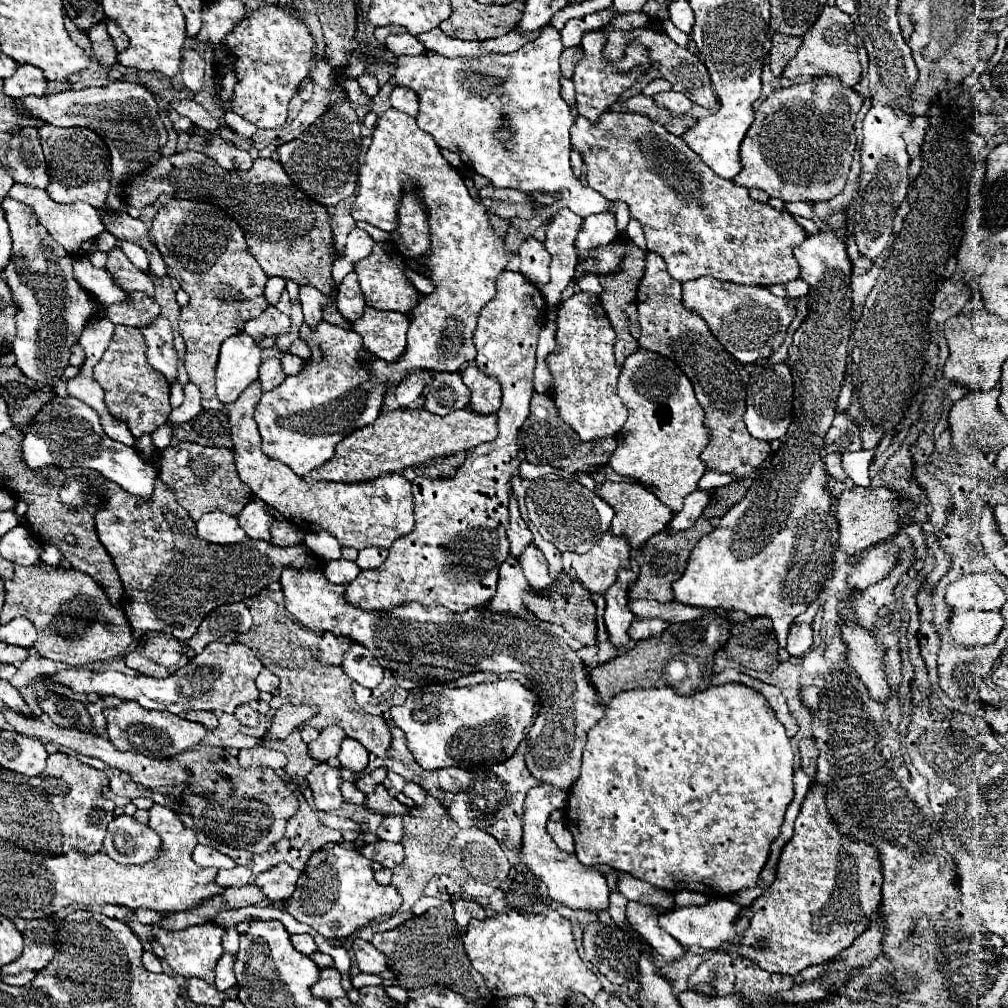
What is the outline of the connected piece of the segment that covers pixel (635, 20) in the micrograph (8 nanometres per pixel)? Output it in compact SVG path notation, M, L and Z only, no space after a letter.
M629 13L629 15L619 15L611 21L615 27L621 29L633 29L633 27L641 27L649 23L649 17L645 13Z

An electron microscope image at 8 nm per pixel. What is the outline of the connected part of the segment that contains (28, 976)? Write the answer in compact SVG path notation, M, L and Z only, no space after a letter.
M27 971L27 973L19 973L19 975L13 975L13 977L1 977L5 983L9 985L27 985L35 979L35 971Z

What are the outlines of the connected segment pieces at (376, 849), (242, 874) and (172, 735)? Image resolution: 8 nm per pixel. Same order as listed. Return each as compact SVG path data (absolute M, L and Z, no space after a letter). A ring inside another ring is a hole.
M381 839L377 843L363 845L361 853L371 861L379 861L387 869L393 869L395 865L399 865L403 861L403 845L391 843L391 841L381 841Z
M235 867L231 871L219 871L215 883L219 883L219 887L227 889L227 887L243 887L249 883L249 879L251 879L249 867Z
M123 701L103 713L107 717L107 737L119 751L141 753L149 759L171 759L181 751L193 749L209 733L201 723L187 721L169 711L147 711L135 701Z

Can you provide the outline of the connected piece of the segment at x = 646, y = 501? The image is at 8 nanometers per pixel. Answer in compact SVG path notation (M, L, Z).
M603 481L597 483L595 493L607 501L613 509L615 509L615 517L613 517L613 527L611 533L617 537L625 537L629 547L633 551L637 551L651 535L663 531L667 527L667 523L673 519L673 511L669 507L665 507L651 491L647 491L643 485L637 483L613 483L613 481Z

